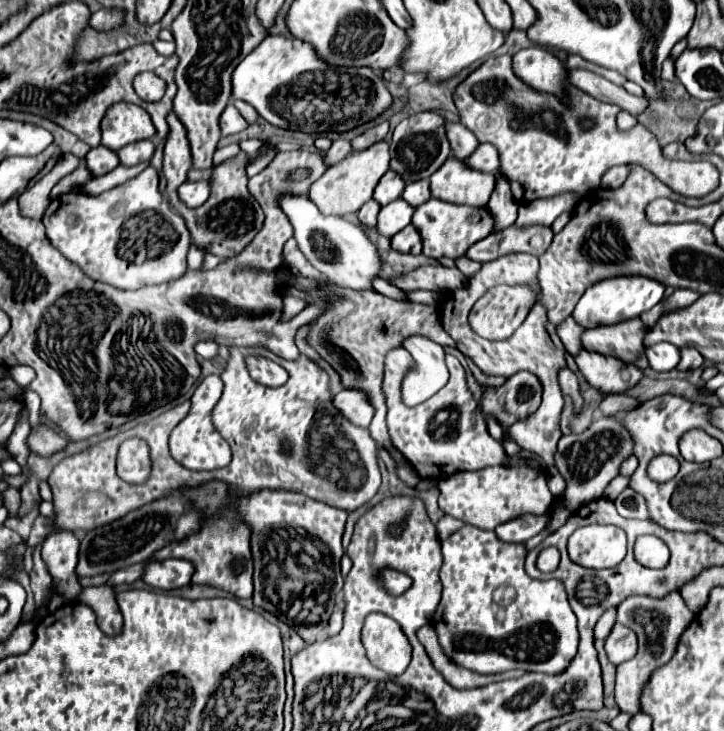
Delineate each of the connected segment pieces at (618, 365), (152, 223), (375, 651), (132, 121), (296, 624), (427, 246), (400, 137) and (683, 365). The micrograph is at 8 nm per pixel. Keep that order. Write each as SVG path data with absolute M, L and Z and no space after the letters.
M581 349L575 355L575 363L587 383L605 393L621 393L633 387L633 383L637 383L637 379L641 379L643 375L633 365L625 365L615 357L601 355L589 349Z
M153 167L101 195L69 191L55 197L43 215L43 225L47 239L65 259L81 267L87 277L117 289L175 281L187 269L189 231L181 215L159 193L159 177Z
M371 613L365 619L361 639L369 661L375 667L391 675L401 675L407 669L411 659L411 645L401 627L387 615Z
M113 103L101 121L101 133L103 133L103 145L119 151L121 147L133 143L151 139L155 135L155 127L151 123L149 113L133 103Z
M259 491L247 499L241 499L235 503L251 527L251 551L253 551L253 563L255 563L255 593L253 603L255 607L261 607L269 613L273 613L279 621L293 627L299 637L305 643L317 641L319 633L327 625L337 595L343 589L343 577L339 571L339 561L343 557L343 545L341 537L345 531L347 513L337 511L333 507L325 507L323 503L317 503L301 493L291 491Z
M429 199L427 203L419 205L415 209L413 215L413 225L417 227L417 231L421 231L423 237L423 253L427 257L439 259L439 257L461 257L467 253L467 249L485 239L487 235L493 233L495 221L489 213L489 209L479 209L479 207L469 207L469 205L455 205L455 203L447 203L441 199Z
M419 111L407 119L403 119L391 137L391 169L397 171L407 183L417 179L427 179L433 171L441 167L441 163L451 155L451 147L447 141L445 119L435 111Z
M687 347L687 349L681 349L681 361L679 361L677 369L679 369L679 371L689 371L689 369L701 367L703 363L705 363L703 355L701 355L697 349Z

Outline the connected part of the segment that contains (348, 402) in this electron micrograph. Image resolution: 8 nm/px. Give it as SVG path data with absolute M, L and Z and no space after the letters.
M343 389L333 397L333 405L355 425L369 427L371 417L375 415L375 409L365 395L365 391L359 389Z

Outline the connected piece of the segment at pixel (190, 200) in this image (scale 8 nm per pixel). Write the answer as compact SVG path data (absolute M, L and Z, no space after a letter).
M185 181L179 187L179 199L187 207L201 207L211 193L211 183L209 181Z

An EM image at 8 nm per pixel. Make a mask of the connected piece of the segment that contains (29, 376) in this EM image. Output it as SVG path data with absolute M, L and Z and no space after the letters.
M15 365L15 367L11 367L9 375L11 375L13 381L15 381L17 385L21 385L21 387L27 387L27 385L35 379L35 371L33 371L31 367L25 367L25 365Z

